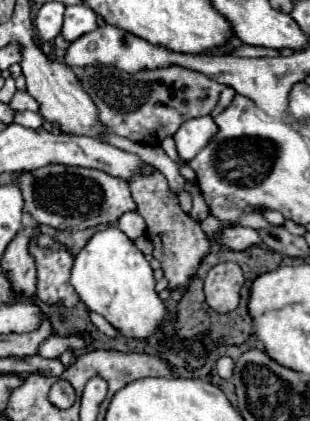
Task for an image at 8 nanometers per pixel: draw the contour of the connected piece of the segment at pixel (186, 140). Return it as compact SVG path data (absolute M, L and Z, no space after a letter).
M210 115L198 117L198 119L190 119L190 121L182 123L180 129L174 133L178 155L184 161L190 161L192 157L196 157L196 153L204 145L208 145L208 141L214 137L216 131L218 131L218 127L216 127L216 123L212 121Z

